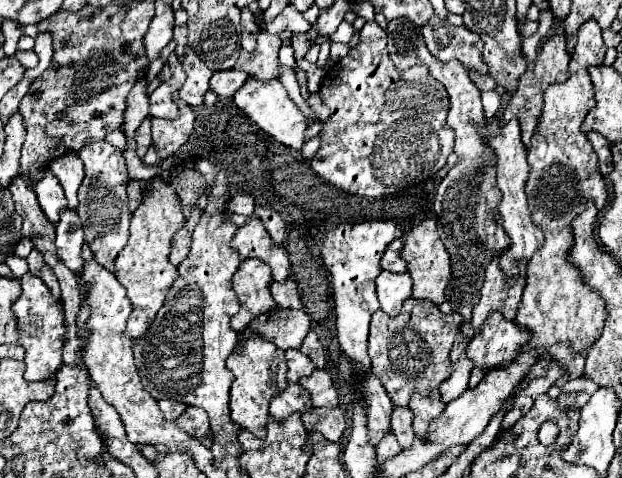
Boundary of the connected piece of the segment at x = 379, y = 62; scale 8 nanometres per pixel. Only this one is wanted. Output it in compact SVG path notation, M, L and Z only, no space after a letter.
M376 21L364 25L360 43L334 69L334 77L324 79L320 87L332 117L320 133L322 147L310 161L324 181L352 195L382 199L446 165L454 147L454 133L446 123L448 93L426 67L408 69L404 79L386 51L386 31Z

